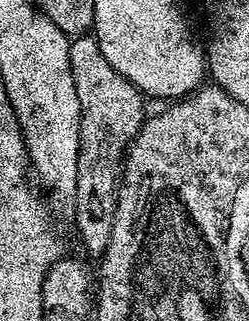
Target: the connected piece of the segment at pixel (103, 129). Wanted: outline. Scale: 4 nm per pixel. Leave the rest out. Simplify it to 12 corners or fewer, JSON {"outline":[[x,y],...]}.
{"outline":[[94,35],[69,46],[81,102],[75,228],[102,257],[145,97]]}

